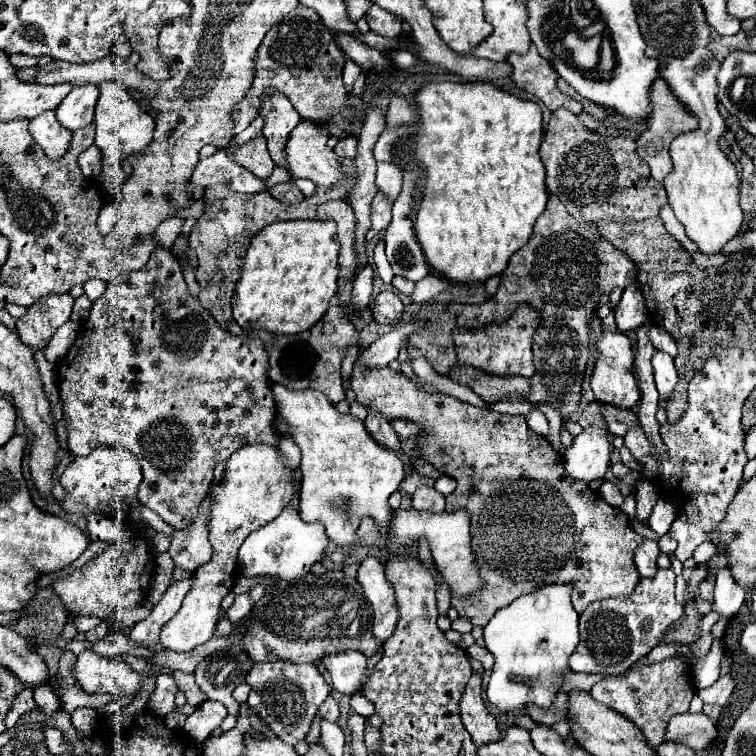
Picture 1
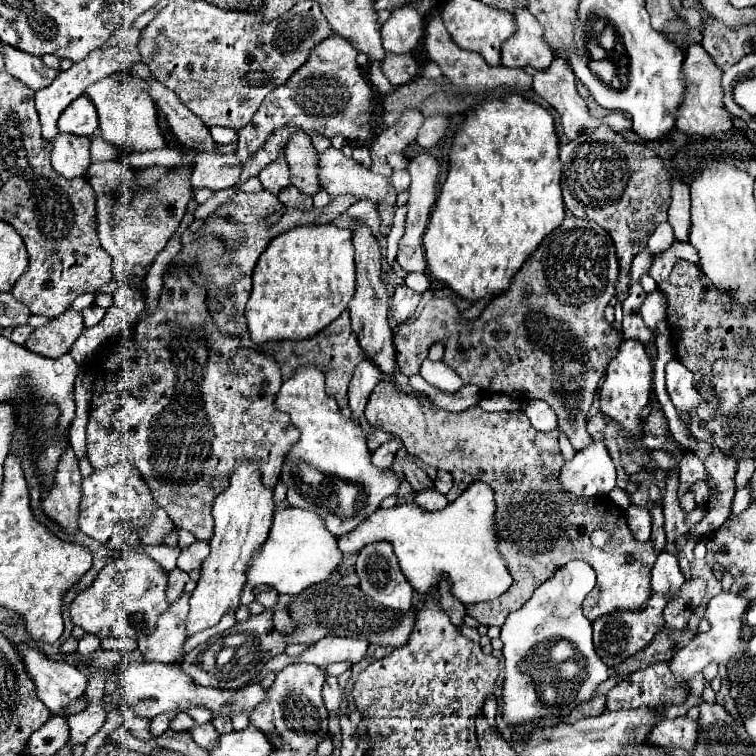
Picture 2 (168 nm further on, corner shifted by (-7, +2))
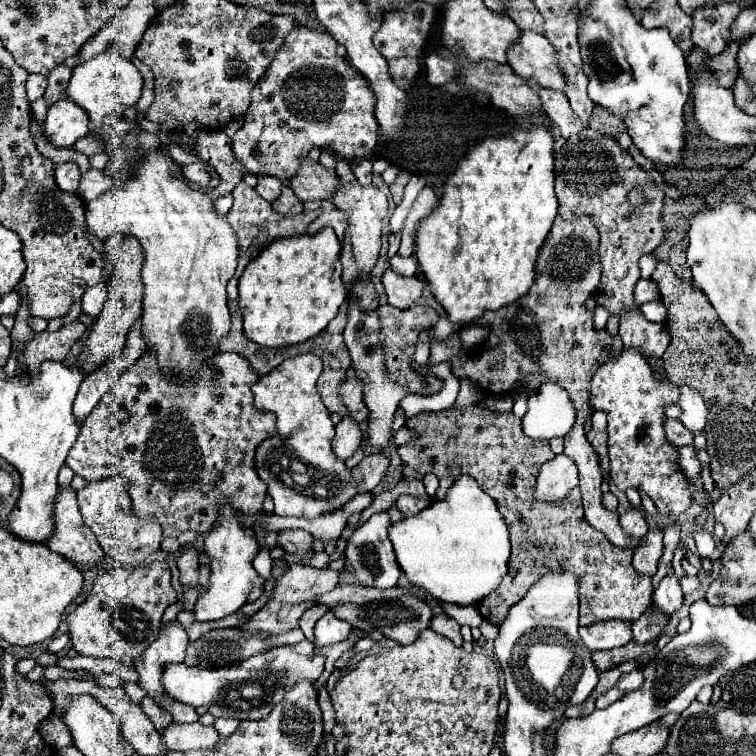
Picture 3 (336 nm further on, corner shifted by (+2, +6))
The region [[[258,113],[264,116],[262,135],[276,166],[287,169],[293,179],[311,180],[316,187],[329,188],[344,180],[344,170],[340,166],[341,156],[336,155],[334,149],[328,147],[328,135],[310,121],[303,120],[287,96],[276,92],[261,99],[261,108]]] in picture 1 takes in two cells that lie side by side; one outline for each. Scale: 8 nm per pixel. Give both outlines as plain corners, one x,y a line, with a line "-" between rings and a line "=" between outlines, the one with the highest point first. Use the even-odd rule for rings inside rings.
279,92
261,99
261,108
258,113
264,116
262,135
267,143
268,152
276,166
287,169
285,148
287,139
294,127
303,120
290,103
287,96
=
301,120
298,126
294,127
290,137
287,139
285,156
287,158
287,170
293,179
307,178
314,182
315,186
325,188
338,185
344,180
344,170
340,166
340,157
334,149
328,147
328,135
320,130
310,121

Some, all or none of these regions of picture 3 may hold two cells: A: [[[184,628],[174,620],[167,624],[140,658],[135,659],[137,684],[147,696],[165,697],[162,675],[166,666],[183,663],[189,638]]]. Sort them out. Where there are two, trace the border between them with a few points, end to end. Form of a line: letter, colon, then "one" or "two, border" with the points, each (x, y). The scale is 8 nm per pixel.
A: one

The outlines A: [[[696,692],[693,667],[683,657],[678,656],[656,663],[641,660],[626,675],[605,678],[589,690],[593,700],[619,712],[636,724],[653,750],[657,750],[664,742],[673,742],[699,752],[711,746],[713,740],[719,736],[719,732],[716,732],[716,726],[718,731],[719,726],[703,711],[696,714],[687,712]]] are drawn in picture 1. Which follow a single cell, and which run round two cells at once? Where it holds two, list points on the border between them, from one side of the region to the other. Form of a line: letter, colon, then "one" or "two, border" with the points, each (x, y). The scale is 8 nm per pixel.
A: two, border (686, 711), (675, 714), (668, 721), (665, 728), (664, 741)

